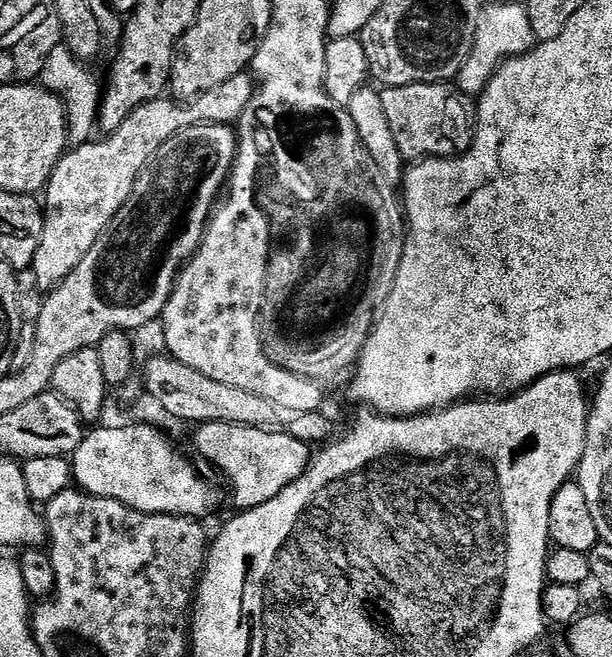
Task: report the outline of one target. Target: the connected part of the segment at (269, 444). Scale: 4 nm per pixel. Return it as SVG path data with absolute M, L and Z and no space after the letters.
M201 424L195 429L196 448L217 468L224 472L233 488L232 500L237 509L257 508L273 500L281 490L290 486L307 471L310 463L309 445L298 438L290 438L279 430L267 432L245 424Z

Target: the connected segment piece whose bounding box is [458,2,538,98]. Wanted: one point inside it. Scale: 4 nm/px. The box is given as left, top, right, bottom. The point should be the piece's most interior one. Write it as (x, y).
(503, 31)

